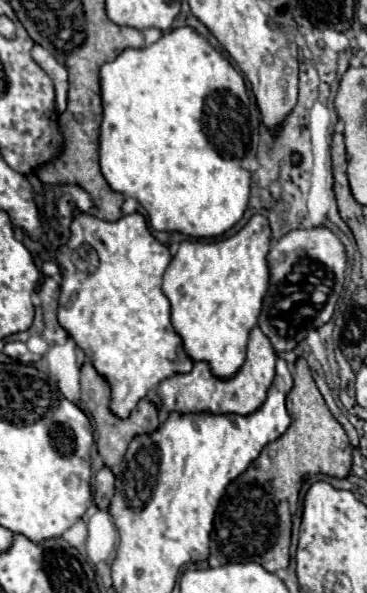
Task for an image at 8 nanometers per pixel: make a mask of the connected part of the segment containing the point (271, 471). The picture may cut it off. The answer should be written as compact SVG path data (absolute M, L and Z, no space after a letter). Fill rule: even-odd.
M303 357L295 363L293 381L293 389L286 397L291 425L281 439L269 443L265 451L261 451L241 479L235 479L227 487L215 513L211 555L215 555L221 565L255 561L269 573L285 569L290 563L292 516L297 511L299 491L305 479L317 473L337 479L349 475L351 443L343 427L329 413ZM267 495L271 501L267 501Z

